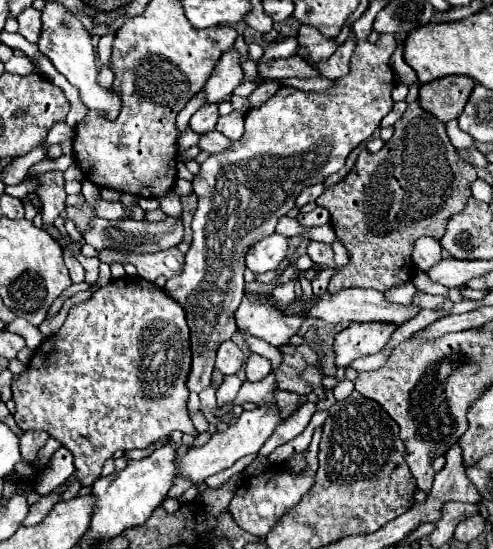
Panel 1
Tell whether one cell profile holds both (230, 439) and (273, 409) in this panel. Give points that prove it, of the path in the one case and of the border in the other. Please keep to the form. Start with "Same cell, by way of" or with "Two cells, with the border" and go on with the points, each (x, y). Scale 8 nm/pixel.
Same cell, by way of (250, 433)

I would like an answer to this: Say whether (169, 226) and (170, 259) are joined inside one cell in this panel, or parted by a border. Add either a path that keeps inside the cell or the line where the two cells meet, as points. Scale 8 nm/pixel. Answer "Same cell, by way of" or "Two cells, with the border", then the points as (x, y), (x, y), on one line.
Two cells, with the border (99, 250), (111, 249), (125, 254), (152, 254), (166, 249), (173, 249), (174, 247), (178, 248)

